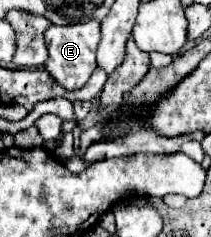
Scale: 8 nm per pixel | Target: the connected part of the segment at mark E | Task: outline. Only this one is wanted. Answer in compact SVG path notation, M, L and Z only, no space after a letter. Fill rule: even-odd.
M87 21L87 23L75 23L75 25L51 25L47 29L45 35L45 43L47 43L48 60L45 68L56 82L67 89L81 89L87 79L91 77L91 73L95 71L97 63L95 63L95 51L101 39L101 23L99 21Z

